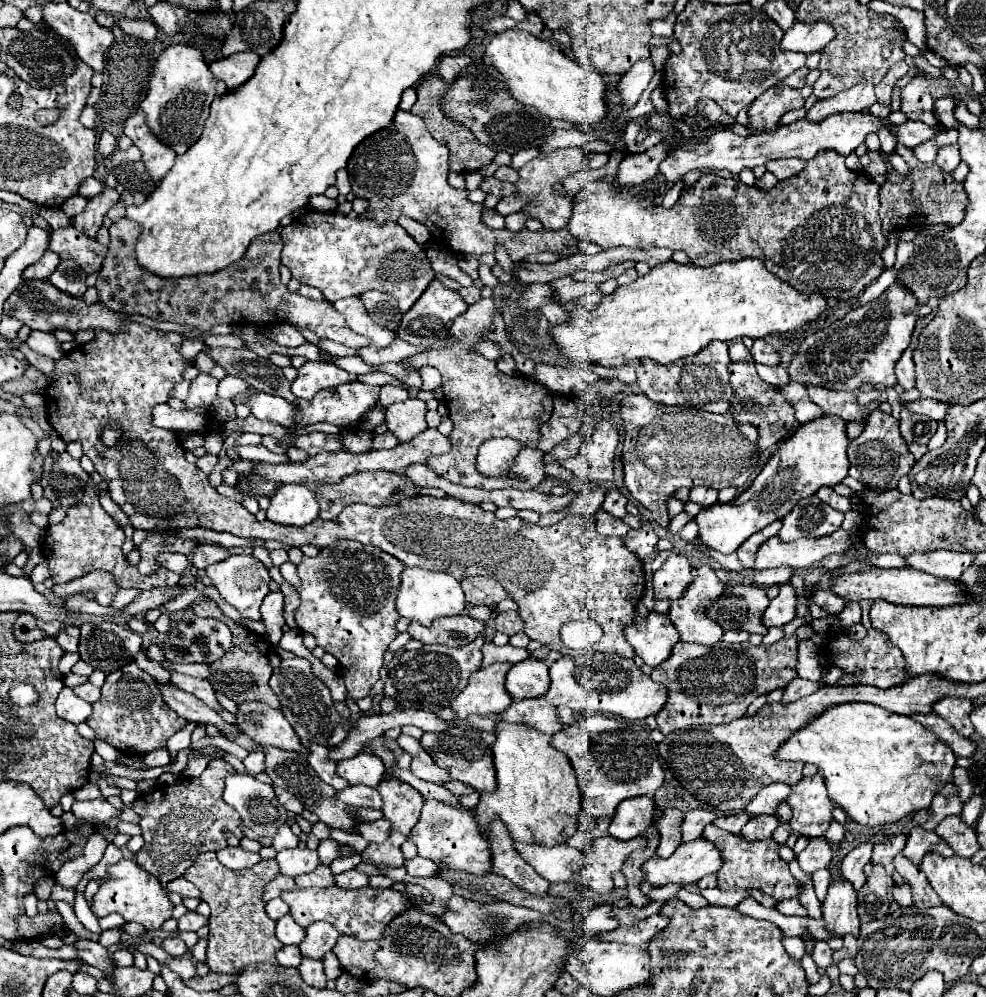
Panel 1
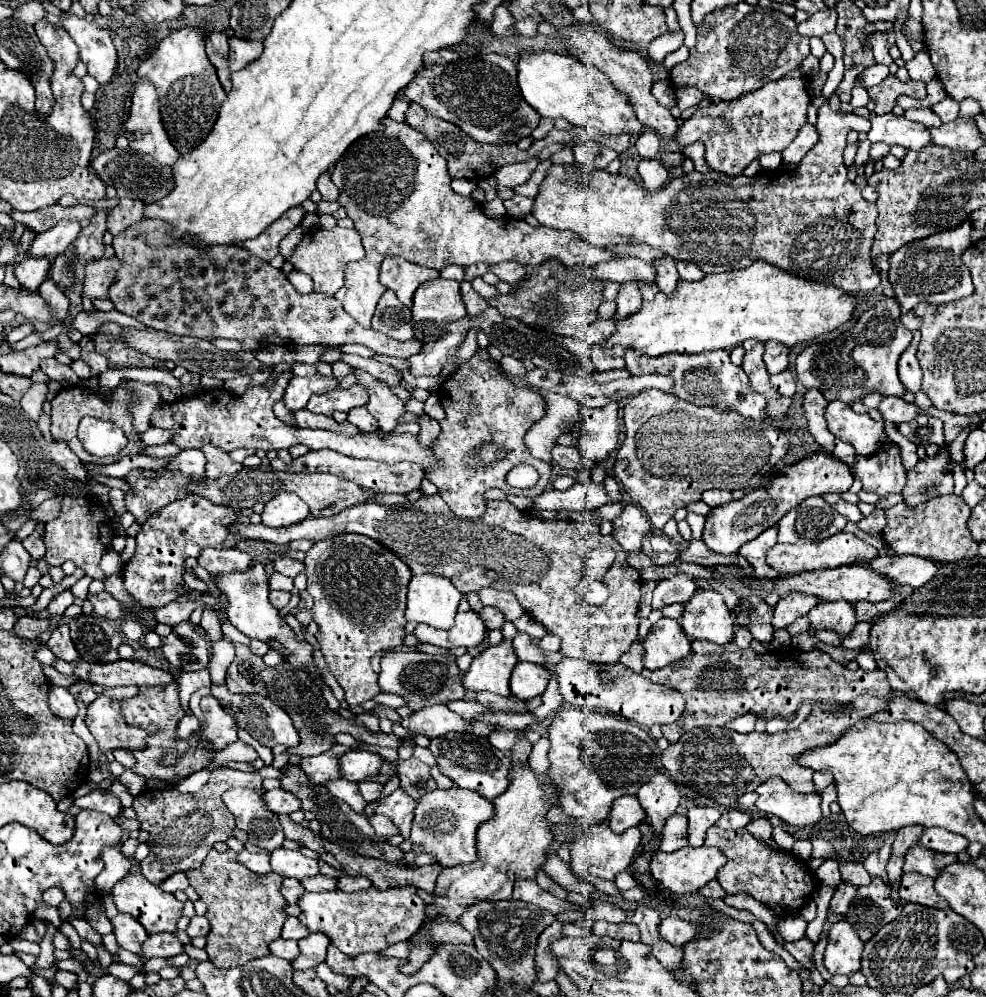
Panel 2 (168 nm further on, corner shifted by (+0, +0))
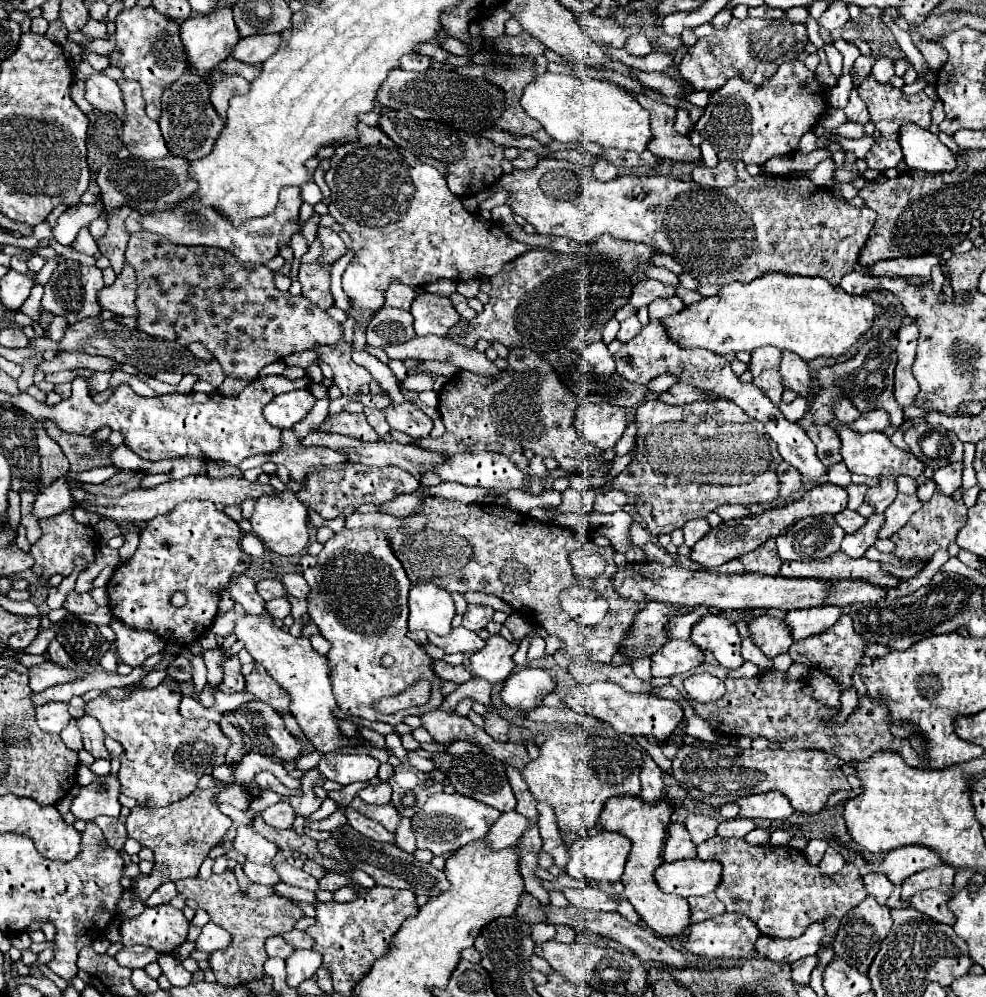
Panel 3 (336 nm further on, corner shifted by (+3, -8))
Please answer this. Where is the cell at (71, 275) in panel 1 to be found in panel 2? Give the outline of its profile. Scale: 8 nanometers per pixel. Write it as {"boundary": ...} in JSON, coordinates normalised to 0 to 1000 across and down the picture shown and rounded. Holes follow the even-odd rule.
{"boundary":[[[47,281],[41,289],[39,289],[41,297],[47,301],[47,305],[51,307],[51,311],[55,313],[55,317],[59,319],[59,323],[63,323],[69,317],[69,299],[65,297],[65,293],[55,287],[53,281]]]}

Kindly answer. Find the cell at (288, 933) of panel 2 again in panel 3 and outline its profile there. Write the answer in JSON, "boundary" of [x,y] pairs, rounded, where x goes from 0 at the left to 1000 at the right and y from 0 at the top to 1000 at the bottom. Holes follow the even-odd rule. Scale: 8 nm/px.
{"boundary":[[[293,933],[293,935],[287,935],[285,937],[287,939],[287,943],[291,945],[291,947],[295,947],[295,949],[299,949],[299,951],[315,951],[317,949],[317,943],[309,937],[309,935],[305,935],[305,933]]]}

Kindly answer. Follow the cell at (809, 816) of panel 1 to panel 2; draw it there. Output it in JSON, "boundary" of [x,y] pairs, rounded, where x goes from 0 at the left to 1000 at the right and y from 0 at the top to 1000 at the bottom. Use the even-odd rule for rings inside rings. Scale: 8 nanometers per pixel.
{"boundary":[[[781,780],[767,790],[767,810],[805,828],[824,828],[834,820],[830,796],[807,796],[795,782]]]}

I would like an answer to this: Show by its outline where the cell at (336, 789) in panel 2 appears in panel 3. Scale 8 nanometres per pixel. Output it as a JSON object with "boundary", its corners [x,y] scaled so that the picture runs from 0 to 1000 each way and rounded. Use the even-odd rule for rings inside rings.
{"boundary":[[[350,808],[348,810],[350,814],[350,820],[352,824],[366,837],[378,841],[378,843],[384,843],[384,845],[399,845],[399,837],[392,835],[388,828],[384,828],[384,824],[378,824],[374,820],[370,820],[368,816],[362,816],[362,812],[358,812],[356,808]]]}

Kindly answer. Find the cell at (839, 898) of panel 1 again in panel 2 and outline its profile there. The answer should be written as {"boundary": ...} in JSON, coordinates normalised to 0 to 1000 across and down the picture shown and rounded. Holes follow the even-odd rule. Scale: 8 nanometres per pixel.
{"boundary":[[[854,921],[846,925],[840,935],[836,969],[844,979],[846,977],[864,979],[866,975],[872,973],[874,953],[876,953],[876,945],[868,941],[868,933]]]}

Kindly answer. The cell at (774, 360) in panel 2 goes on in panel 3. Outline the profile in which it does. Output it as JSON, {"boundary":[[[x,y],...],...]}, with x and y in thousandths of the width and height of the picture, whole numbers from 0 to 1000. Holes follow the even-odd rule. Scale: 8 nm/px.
{"boundary":[[[794,351],[792,353],[790,375],[792,375],[792,385],[796,389],[802,389],[808,395],[818,397],[820,385],[823,385],[823,377],[820,377],[820,369],[818,369],[816,361],[812,361],[808,355],[804,355],[800,351]]]}

